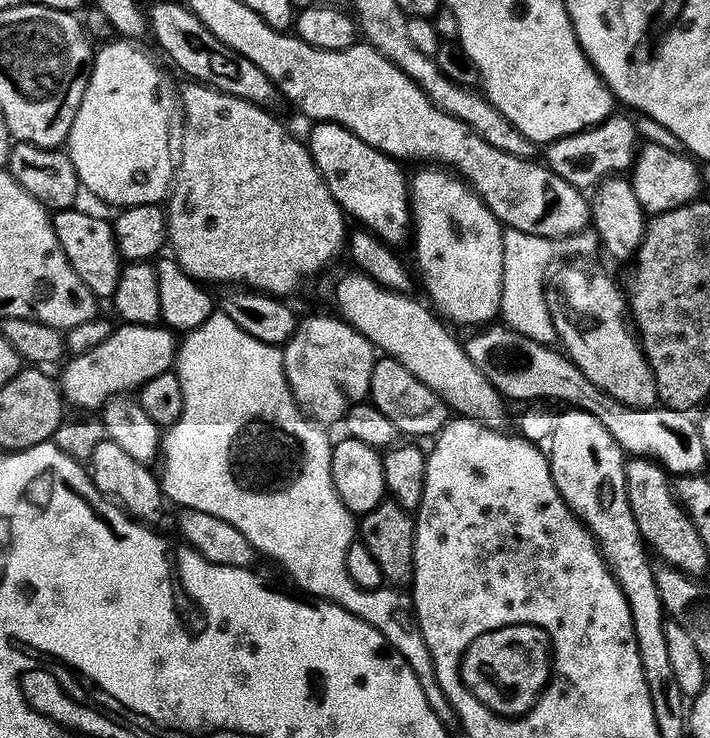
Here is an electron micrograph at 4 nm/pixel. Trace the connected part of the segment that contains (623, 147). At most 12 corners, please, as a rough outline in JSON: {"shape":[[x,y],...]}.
{"shape":[[613,114],[543,149],[543,163],[581,190],[627,173],[633,117]]}

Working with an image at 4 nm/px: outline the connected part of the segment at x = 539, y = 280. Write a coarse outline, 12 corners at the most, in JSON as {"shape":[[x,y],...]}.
{"shape":[[504,233],[500,316],[526,338],[556,340],[546,277],[561,245]]}

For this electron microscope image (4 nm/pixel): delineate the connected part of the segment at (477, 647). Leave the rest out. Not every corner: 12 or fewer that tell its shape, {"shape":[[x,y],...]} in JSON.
{"shape":[[544,628],[472,640],[460,678],[500,716],[523,716],[551,679]]}

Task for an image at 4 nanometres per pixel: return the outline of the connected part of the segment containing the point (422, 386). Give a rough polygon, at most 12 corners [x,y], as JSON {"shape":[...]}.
{"shape":[[385,355],[367,399],[397,433],[435,437],[450,410]]}

